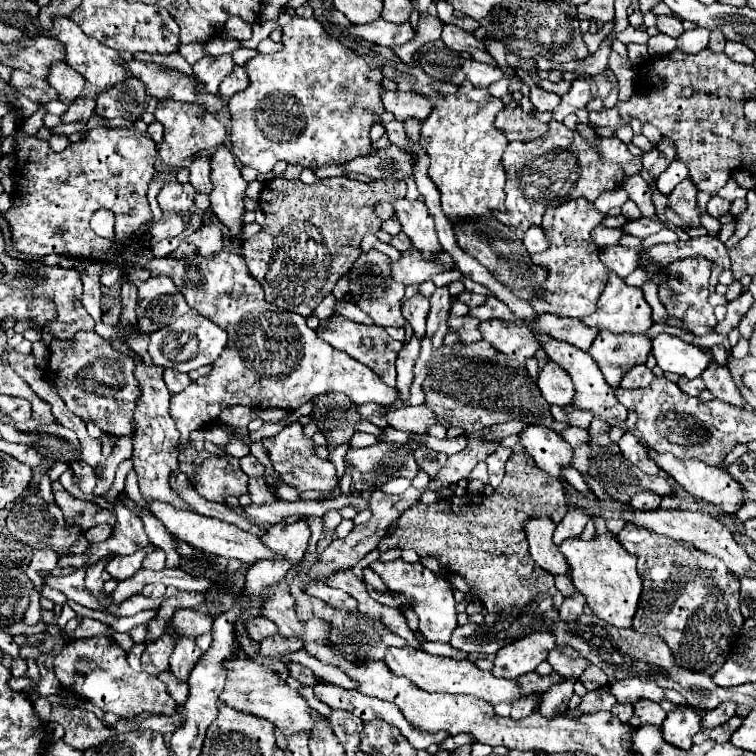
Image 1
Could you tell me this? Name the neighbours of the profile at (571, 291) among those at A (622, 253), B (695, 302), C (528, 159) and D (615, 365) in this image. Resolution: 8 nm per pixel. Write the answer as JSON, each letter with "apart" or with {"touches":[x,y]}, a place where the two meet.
{"A":{"touches":[602,261]},"B":"apart","C":{"touches":[564,203]},"D":"apart"}

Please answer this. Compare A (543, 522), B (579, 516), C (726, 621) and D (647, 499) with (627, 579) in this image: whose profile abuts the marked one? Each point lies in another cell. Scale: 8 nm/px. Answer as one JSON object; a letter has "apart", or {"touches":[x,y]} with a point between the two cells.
{"A":{"touches":[564,557]},"B":{"touches":[567,538]},"C":{"touches":[638,574]},"D":"apart"}

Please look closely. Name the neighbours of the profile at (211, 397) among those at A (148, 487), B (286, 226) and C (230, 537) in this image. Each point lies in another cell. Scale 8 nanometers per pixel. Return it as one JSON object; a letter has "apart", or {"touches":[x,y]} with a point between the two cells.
{"A":{"touches":[173,421]},"B":{"touches":[263,290]},"C":"apart"}

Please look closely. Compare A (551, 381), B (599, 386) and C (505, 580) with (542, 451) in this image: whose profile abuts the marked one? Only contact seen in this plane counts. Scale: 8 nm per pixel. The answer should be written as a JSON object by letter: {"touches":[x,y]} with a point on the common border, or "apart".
{"A":"apart","B":"apart","C":{"touches":[534,461]}}

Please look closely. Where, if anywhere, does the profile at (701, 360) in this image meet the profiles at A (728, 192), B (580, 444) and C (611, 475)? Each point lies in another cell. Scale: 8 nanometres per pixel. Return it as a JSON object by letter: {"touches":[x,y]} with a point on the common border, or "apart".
{"A":"apart","B":"apart","C":"apart"}

